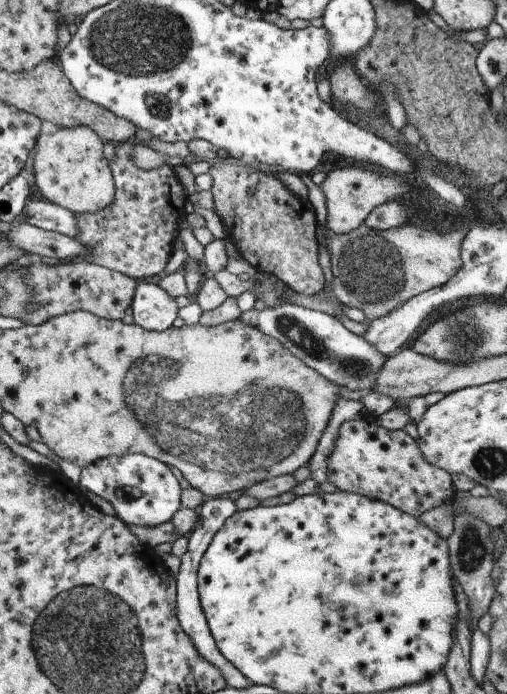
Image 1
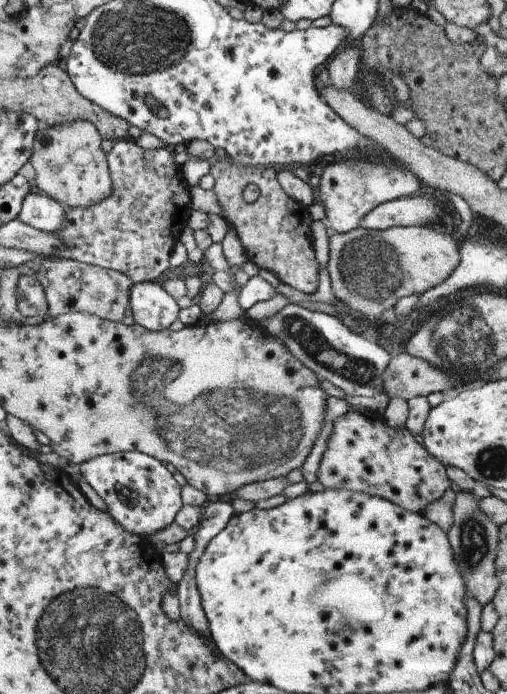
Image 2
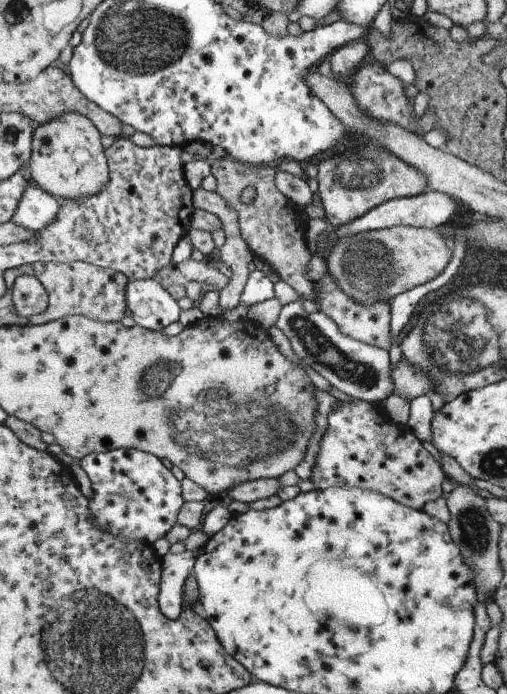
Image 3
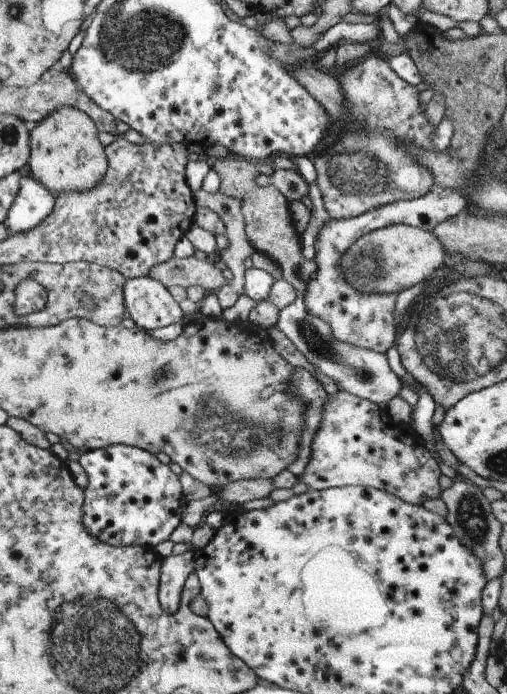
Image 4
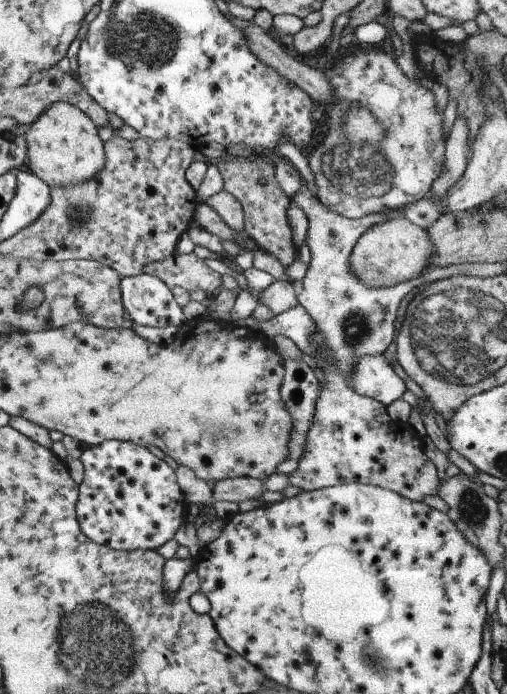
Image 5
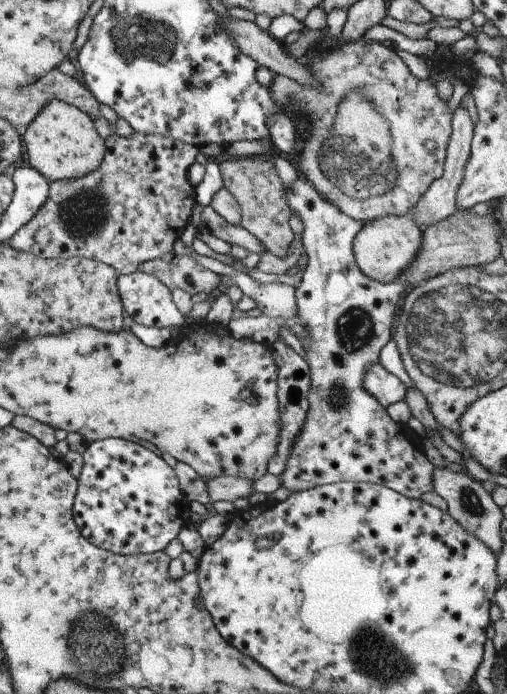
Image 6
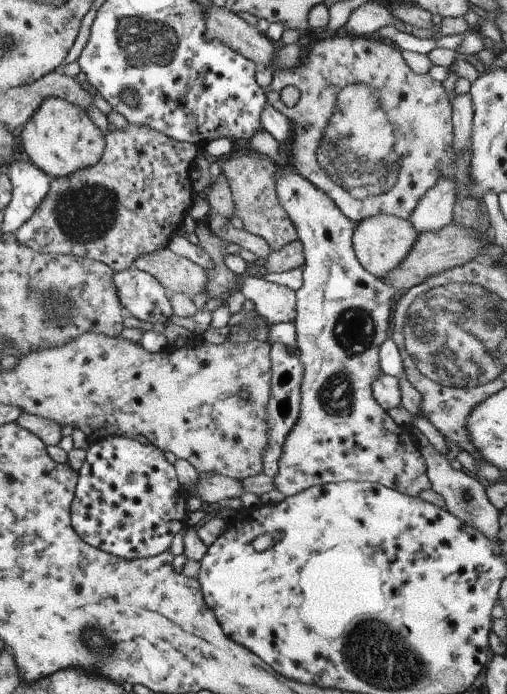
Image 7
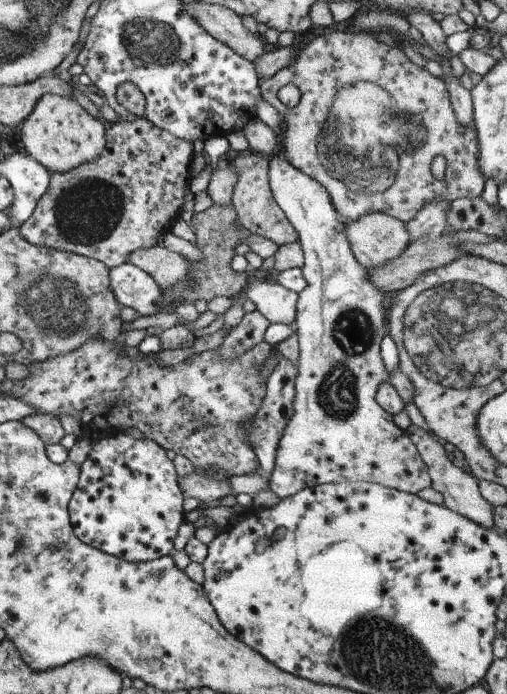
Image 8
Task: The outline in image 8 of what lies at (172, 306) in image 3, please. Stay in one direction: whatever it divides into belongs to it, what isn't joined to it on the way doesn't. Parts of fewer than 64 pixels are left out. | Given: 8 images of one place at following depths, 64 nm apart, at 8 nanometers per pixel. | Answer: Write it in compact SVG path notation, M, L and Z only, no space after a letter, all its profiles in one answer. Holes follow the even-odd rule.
M129 262L109 270L109 286L118 304L131 308L136 316L152 316L163 311L162 290L149 274Z

